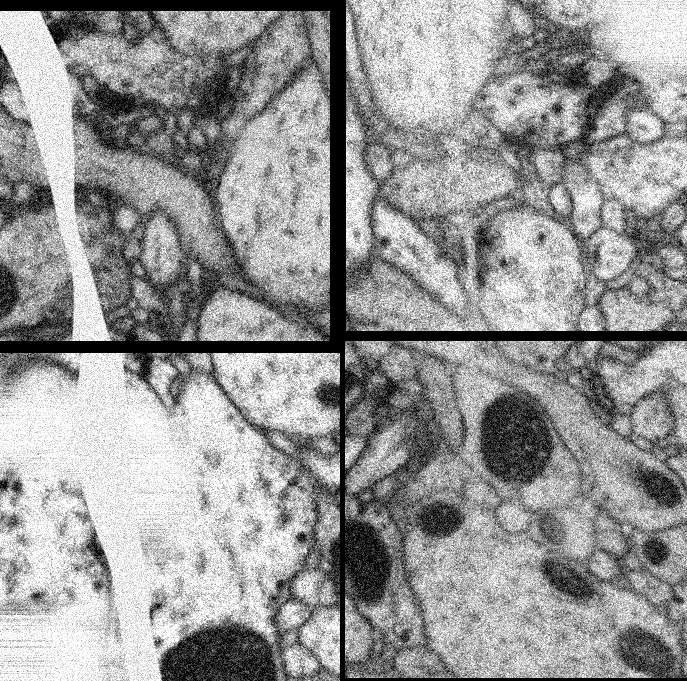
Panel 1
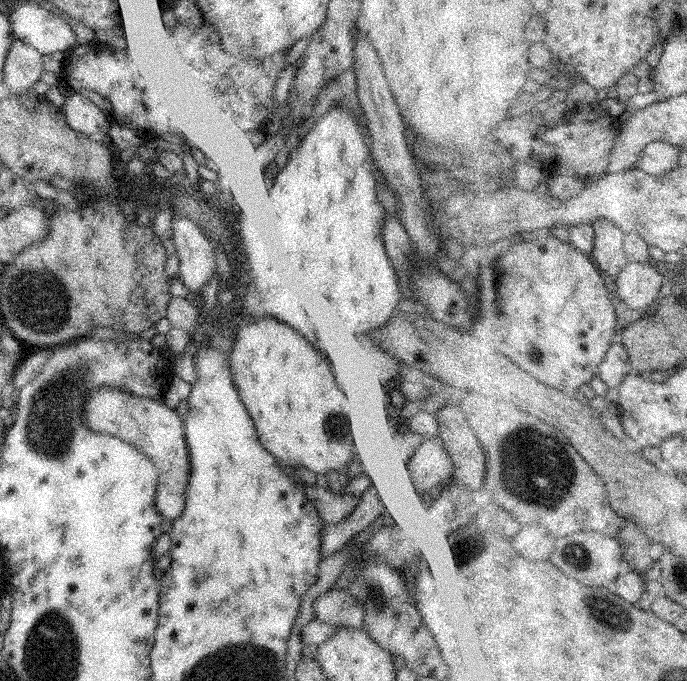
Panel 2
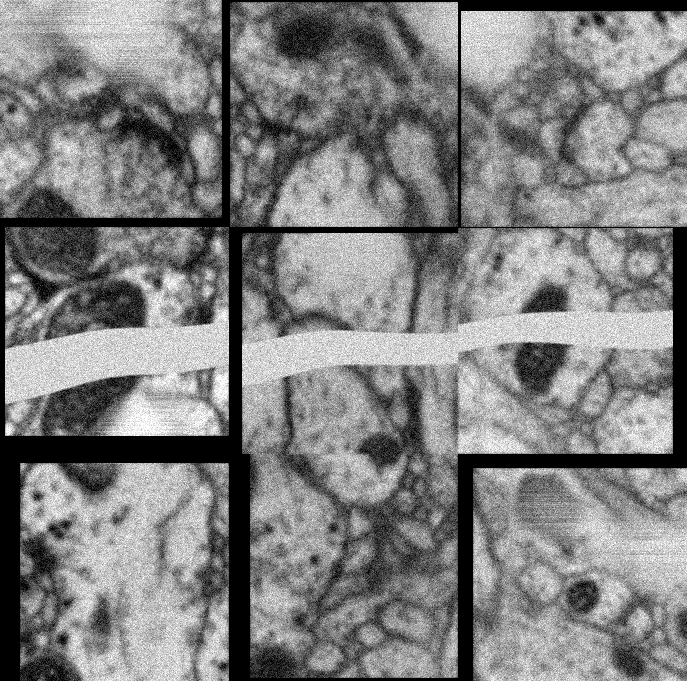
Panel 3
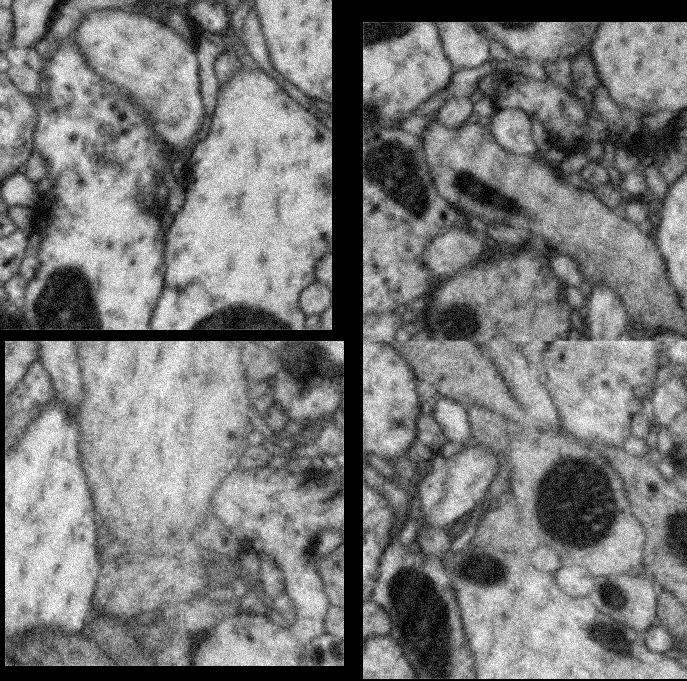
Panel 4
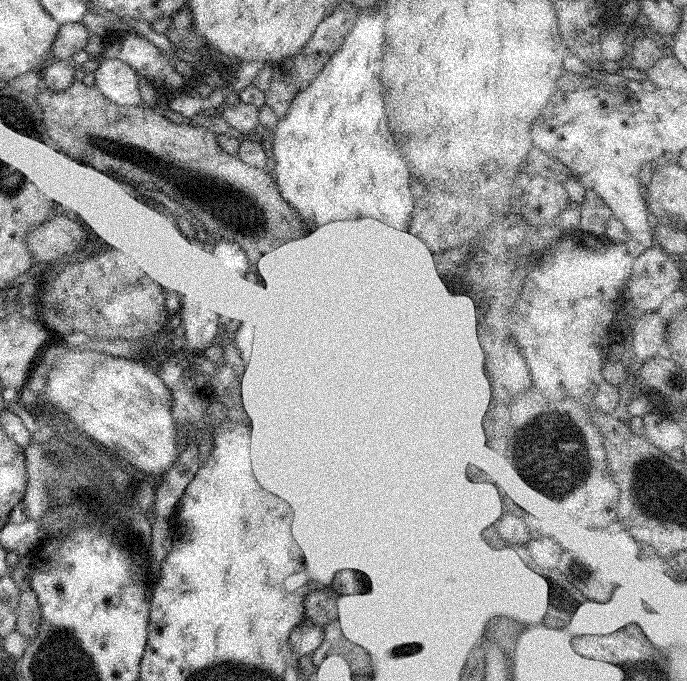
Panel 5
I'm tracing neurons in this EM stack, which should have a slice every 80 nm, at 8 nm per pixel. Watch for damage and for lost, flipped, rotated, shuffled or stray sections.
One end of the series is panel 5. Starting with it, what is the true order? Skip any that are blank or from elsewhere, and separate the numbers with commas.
5, 4, 1, 2, 3

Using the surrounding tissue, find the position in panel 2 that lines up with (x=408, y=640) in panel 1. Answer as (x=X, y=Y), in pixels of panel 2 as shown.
(x=425, y=673)

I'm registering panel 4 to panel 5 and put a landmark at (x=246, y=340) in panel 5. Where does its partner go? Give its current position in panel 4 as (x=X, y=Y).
(x=268, y=1)

